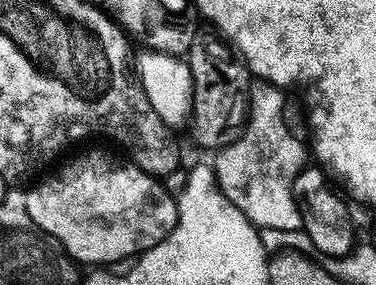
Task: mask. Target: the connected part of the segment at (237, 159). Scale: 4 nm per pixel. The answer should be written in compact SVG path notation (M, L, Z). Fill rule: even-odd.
M257 99L249 108L243 135L235 143L227 142L215 154L219 155L212 160L214 177L219 191L240 208L255 227L297 232L302 225L302 215L294 197L294 179L307 166L308 147L286 128L282 111L276 104Z

